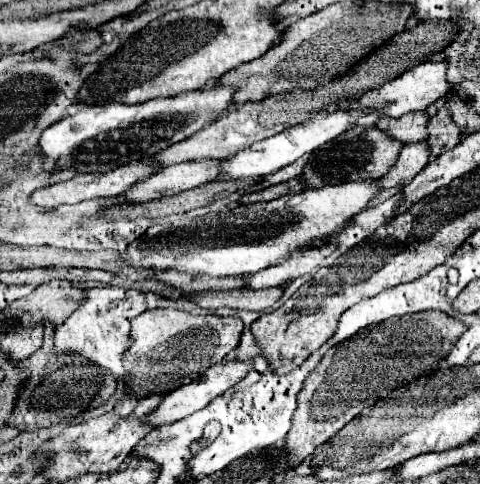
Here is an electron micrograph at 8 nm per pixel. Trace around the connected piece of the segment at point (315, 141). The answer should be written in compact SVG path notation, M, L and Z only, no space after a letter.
M357 108L357 110L329 110L329 112L323 112L315 118L311 118L311 122L305 122L305 124L299 124L299 126L291 126L287 130L283 130L281 134L277 134L275 138L267 138L263 142L257 142L255 146L247 148L247 150L241 150L239 154L227 158L221 162L221 176L219 180L237 180L237 178L247 178L247 176L267 176L267 174L273 174L277 172L279 168L299 160L303 154L311 154L313 150L321 148L323 144L339 138L345 130L349 130L353 124L359 122L359 118L367 116L367 114L373 114L373 108Z

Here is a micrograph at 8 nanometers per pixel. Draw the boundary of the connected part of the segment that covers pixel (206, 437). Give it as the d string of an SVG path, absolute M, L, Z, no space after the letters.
M209 422L209 424L205 426L205 434L203 434L203 438L199 440L199 444L213 442L213 440L219 436L219 432L221 432L221 426L219 426L219 422Z

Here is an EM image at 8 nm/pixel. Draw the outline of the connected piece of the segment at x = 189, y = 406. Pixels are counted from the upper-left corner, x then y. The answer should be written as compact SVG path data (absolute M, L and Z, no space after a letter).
M231 360L231 362L225 362L225 364L215 364L211 366L203 376L199 376L195 382L187 384L187 386L181 386L173 392L169 392L165 396L165 400L153 410L155 418L151 418L151 422L155 422L155 426L163 426L163 424L171 424L171 422L177 422L201 408L205 408L209 402L213 402L217 396L221 396L225 390L233 388L241 378L247 376L247 372L253 368L251 362L239 362L239 360Z

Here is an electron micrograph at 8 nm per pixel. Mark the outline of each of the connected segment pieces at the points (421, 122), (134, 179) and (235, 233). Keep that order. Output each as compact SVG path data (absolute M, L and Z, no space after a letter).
M409 112L403 118L379 118L377 126L391 138L399 138L399 142L411 144L427 140L427 112Z
M139 160L139 162L131 162L127 166L119 166L119 168L111 170L111 172L105 172L105 174L101 174L101 172L97 172L97 174L77 174L75 178L71 178L67 182L57 182L53 186L47 186L47 188L35 192L31 196L31 202L51 208L51 206L59 206L59 204L79 204L83 200L101 198L101 196L119 196L125 190L129 190L131 186L135 186L137 182L147 180L157 170L159 170L159 166L151 164L149 160Z
M363 180L363 182L345 182L335 186L323 186L315 190L303 190L301 194L285 194L271 202L257 204L241 204L225 214L205 214L199 218L181 218L175 220L175 226L165 232L157 232L155 236L143 236L139 242L129 244L127 262L137 268L163 268L163 270L179 270L191 276L243 276L253 274L263 268L275 266L285 260L285 256L293 250L311 248L317 240L327 242L335 232L349 226L349 222L367 208L369 200L373 200L381 192L379 180Z

